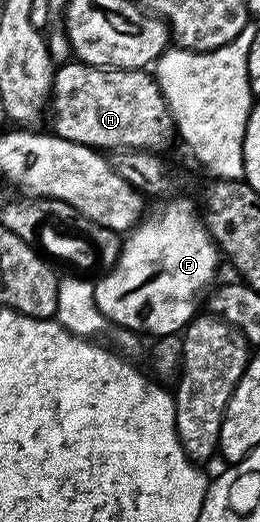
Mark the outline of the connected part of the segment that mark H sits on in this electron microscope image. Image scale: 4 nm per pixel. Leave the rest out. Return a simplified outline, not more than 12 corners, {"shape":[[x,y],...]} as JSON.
{"shape":[[69,59],[51,132],[97,151],[160,151],[174,122],[142,69]]}

